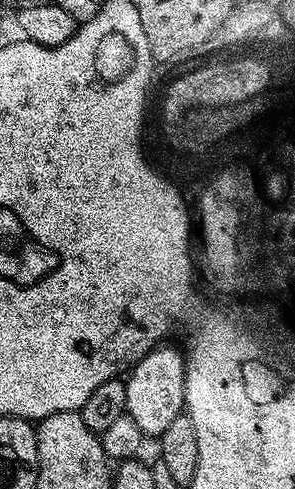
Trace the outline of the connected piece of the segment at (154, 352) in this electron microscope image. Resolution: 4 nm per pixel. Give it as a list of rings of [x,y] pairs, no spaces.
[[[155,346],[145,352],[129,369],[126,381],[126,411],[132,422],[142,431],[143,437],[160,438],[176,418],[183,415],[186,399],[185,369],[186,362],[181,351],[174,348]]]

